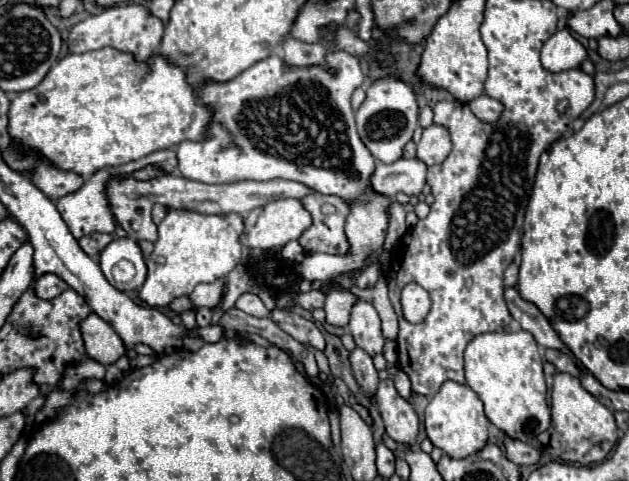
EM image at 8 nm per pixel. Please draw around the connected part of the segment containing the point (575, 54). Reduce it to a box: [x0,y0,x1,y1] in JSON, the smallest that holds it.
[541,28,587,72]

